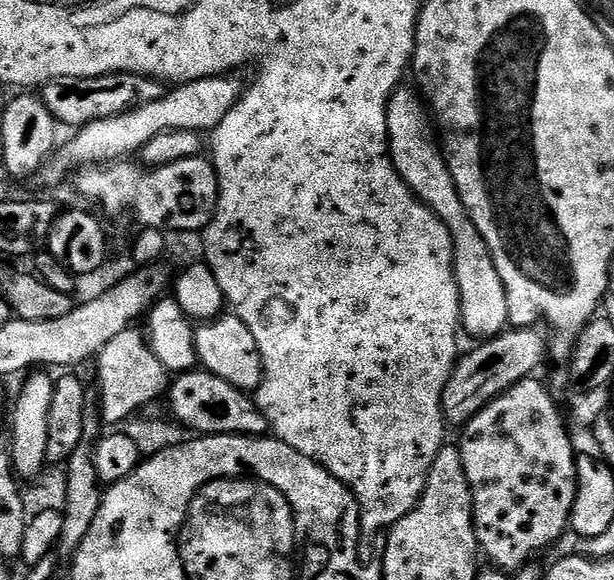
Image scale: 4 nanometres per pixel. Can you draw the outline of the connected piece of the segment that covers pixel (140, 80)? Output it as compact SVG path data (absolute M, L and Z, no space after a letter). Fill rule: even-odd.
M109 73L91 77L61 77L41 86L40 96L44 107L48 107L59 126L81 127L93 121L129 113L144 103L160 99L163 92L163 82L157 77L145 77L139 73Z

